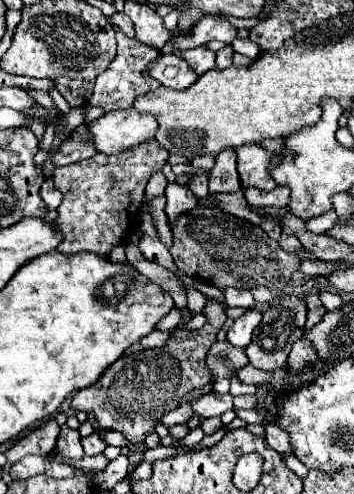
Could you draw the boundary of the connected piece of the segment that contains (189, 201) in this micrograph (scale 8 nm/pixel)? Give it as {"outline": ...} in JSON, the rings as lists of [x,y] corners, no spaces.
{"outline":[[[169,183],[165,189],[165,197],[167,197],[167,207],[165,213],[169,219],[179,217],[179,213],[189,211],[191,207],[195,207],[195,195],[191,193],[191,189],[187,185],[179,185],[179,183]]]}

